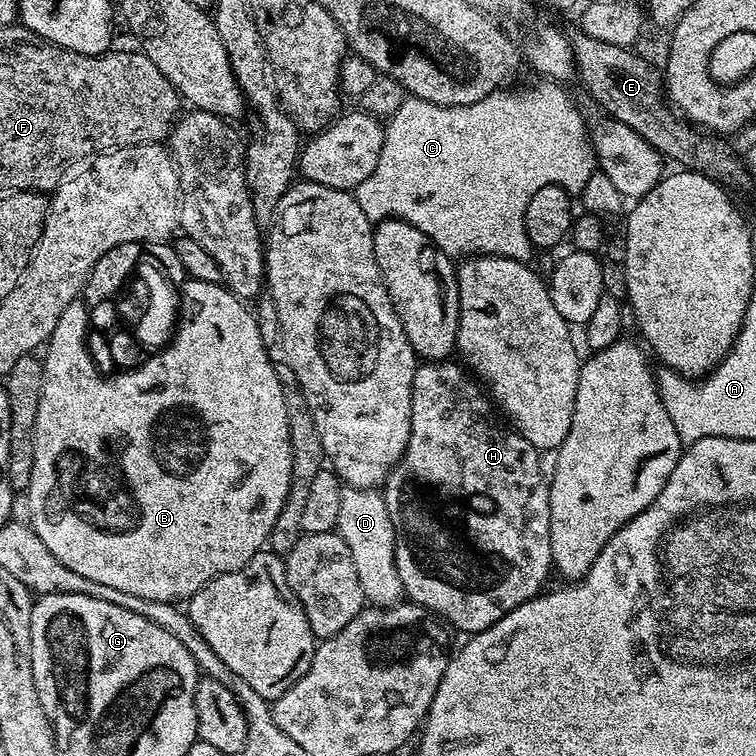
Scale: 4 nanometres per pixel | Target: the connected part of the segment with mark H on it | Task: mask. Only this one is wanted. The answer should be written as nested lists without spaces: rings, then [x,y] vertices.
[[[424,362],[417,367],[412,387],[410,438],[406,442],[406,450],[402,458],[388,473],[388,479],[382,485],[382,495],[390,510],[390,518],[394,522],[396,531],[396,565],[398,578],[402,578],[404,596],[411,603],[428,608],[455,631],[457,628],[460,632],[468,632],[464,634],[475,634],[494,626],[494,622],[506,618],[510,610],[522,606],[528,600],[533,600],[547,585],[544,583],[548,580],[548,571],[551,573],[554,568],[550,550],[549,481],[546,479],[546,468],[540,465],[541,453],[538,449],[521,432],[516,431],[515,427],[507,423],[500,424],[499,418],[496,417],[497,409],[486,395],[485,389],[459,363],[458,365],[452,363]]]

